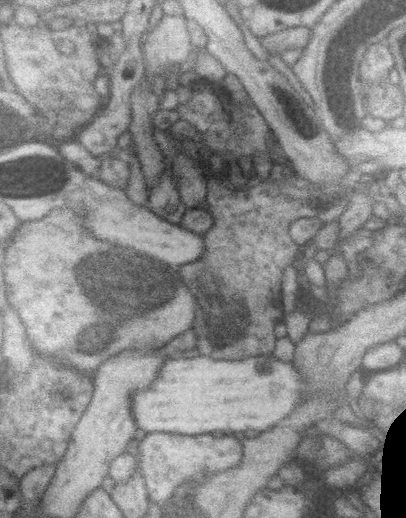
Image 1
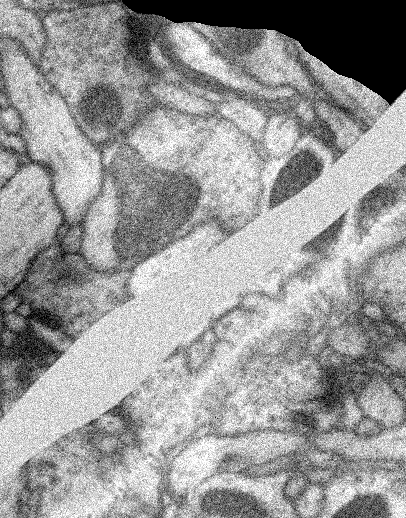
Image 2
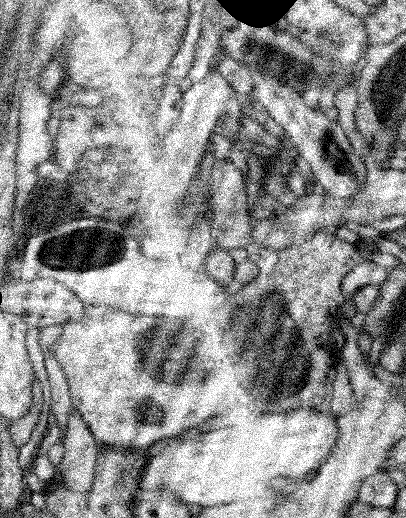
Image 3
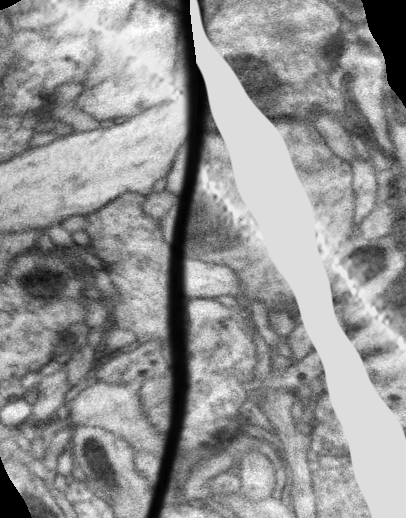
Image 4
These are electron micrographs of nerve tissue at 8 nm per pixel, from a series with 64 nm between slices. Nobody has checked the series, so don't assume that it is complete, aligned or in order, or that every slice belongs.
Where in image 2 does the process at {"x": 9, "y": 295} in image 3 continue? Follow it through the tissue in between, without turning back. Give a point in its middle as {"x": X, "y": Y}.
{"x": 282, "y": 130}

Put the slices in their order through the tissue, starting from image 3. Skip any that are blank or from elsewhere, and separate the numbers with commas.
3, 1, 2, 4

